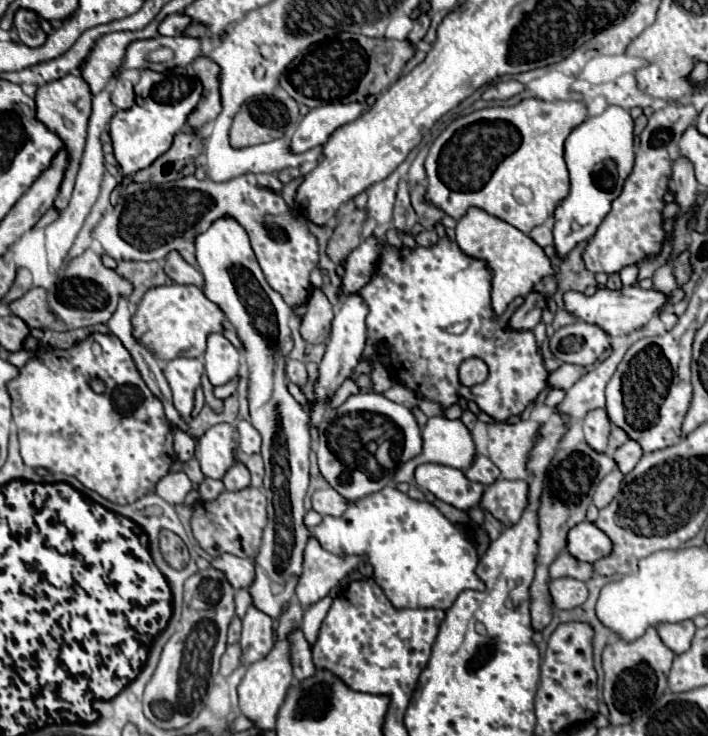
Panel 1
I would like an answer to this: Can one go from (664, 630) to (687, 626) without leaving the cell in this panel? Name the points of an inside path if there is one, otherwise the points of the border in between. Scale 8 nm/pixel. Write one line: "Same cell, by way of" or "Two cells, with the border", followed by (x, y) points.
Same cell, by way of (689, 630)

